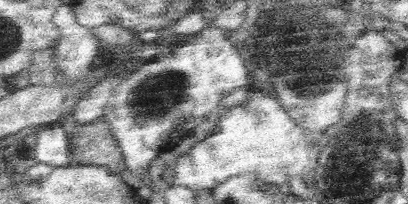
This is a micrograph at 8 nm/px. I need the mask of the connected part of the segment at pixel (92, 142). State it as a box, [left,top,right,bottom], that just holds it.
[61,117,125,177]

